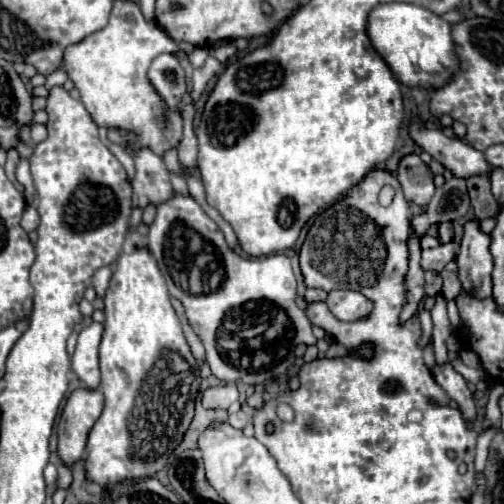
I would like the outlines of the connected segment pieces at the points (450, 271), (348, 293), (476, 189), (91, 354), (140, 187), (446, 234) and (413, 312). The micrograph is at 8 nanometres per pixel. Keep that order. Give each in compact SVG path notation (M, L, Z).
M454 260L445 266L443 272L441 272L441 277L443 279L441 289L443 296L445 296L447 300L457 298L457 296L462 293L463 288L459 278L457 278L457 265Z
M331 290L325 304L343 322L363 320L373 310L373 302L355 290Z
M471 176L467 178L467 190L471 196L471 206L475 210L475 216L479 220L485 220L489 216L495 216L499 210L499 204L495 200L495 196L491 194L491 182L489 176Z
M93 322L85 326L79 334L75 354L71 358L73 372L77 378L89 388L97 390L101 384L101 372L99 372L99 344L103 336L103 326Z
M147 146L137 150L135 178L131 184L133 184L133 206L141 208L145 208L149 202L161 204L173 192L163 158Z
M441 222L437 226L437 236L439 236L439 242L441 244L447 244L453 240L453 224L451 222Z
M413 232L409 234L407 240L409 246L409 270L405 274L405 308L401 312L401 324L405 324L409 318L417 316L417 306L421 302L421 298L425 296L425 278L423 278L423 270L419 266L421 260L421 246L419 246L419 236Z

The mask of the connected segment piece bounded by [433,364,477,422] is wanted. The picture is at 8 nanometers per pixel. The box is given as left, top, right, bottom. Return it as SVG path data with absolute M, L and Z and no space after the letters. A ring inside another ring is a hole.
M443 364L443 368L439 368L439 366L433 368L433 378L449 394L449 398L453 398L459 404L459 410L463 412L465 420L475 422L475 418L477 418L475 400L473 400L473 394L469 390L467 382L463 380L463 376L459 376L451 364Z

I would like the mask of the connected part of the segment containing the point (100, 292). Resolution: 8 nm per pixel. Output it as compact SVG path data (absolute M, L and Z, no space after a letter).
M99 268L95 274L93 274L93 288L97 292L97 296L105 296L105 290L109 286L109 280L111 280L111 268Z

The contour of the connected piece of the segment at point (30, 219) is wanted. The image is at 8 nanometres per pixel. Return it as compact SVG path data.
M29 206L29 208L25 210L23 218L21 218L21 228L23 228L25 232L31 232L31 230L37 228L37 224L39 224L39 214L37 214L35 206Z

